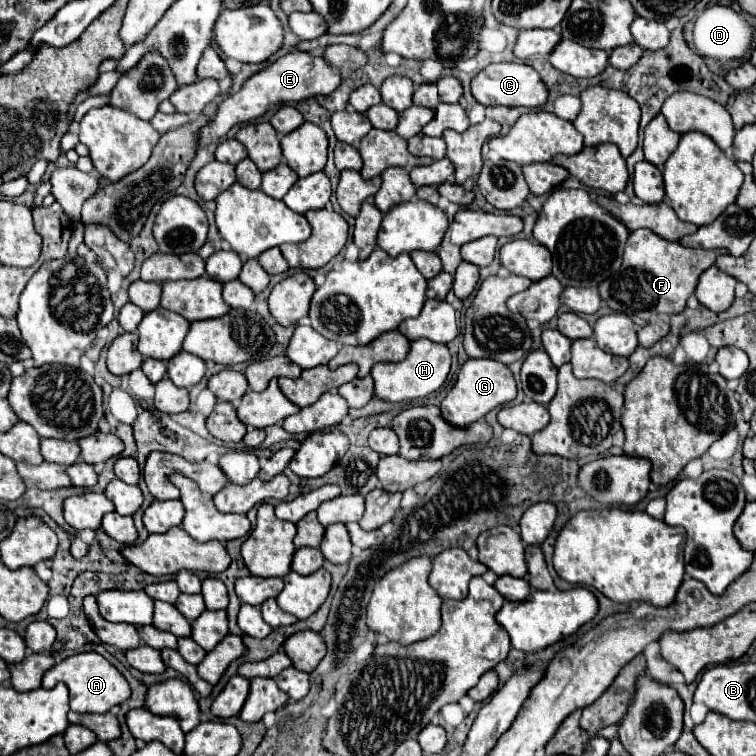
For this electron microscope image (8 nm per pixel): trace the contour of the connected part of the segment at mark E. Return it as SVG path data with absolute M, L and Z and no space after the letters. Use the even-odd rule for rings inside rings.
M293 50L287 56L275 60L265 70L251 76L239 92L231 94L227 100L223 100L219 104L213 120L201 130L199 146L205 146L205 144L213 142L215 138L223 138L235 124L253 122L277 106L299 102L299 100L305 100L305 98L311 98L317 94L331 94L341 84L341 80L343 80L341 74L335 72L333 66L329 62L325 62L321 56L313 56L303 50Z

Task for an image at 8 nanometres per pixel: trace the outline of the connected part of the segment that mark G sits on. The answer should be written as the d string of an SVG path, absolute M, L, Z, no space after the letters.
M479 358L479 360L467 360L459 374L457 374L457 382L451 388L451 392L445 396L445 400L441 402L441 416L459 428L469 426L475 420L481 420L487 412L491 412L497 406L503 406L507 402L511 402L517 396L517 386L515 386L515 378L511 374L511 370L491 358Z

